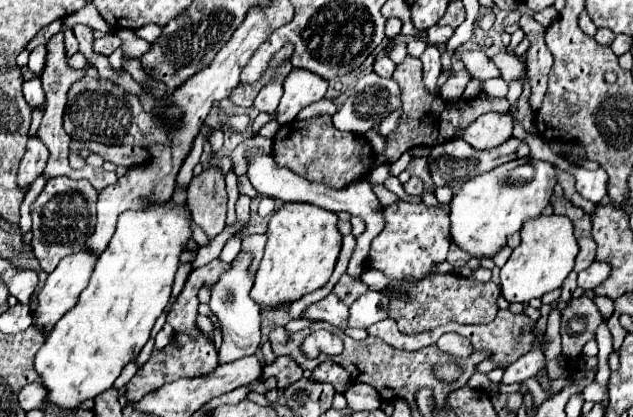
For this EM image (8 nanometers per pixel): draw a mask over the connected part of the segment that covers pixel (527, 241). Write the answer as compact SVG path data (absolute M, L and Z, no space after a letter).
M538 215L526 221L520 229L520 245L512 251L506 265L500 269L500 289L506 301L528 303L534 297L542 297L544 293L562 285L568 273L574 267L574 259L578 255L578 243L574 239L572 221L566 215Z

